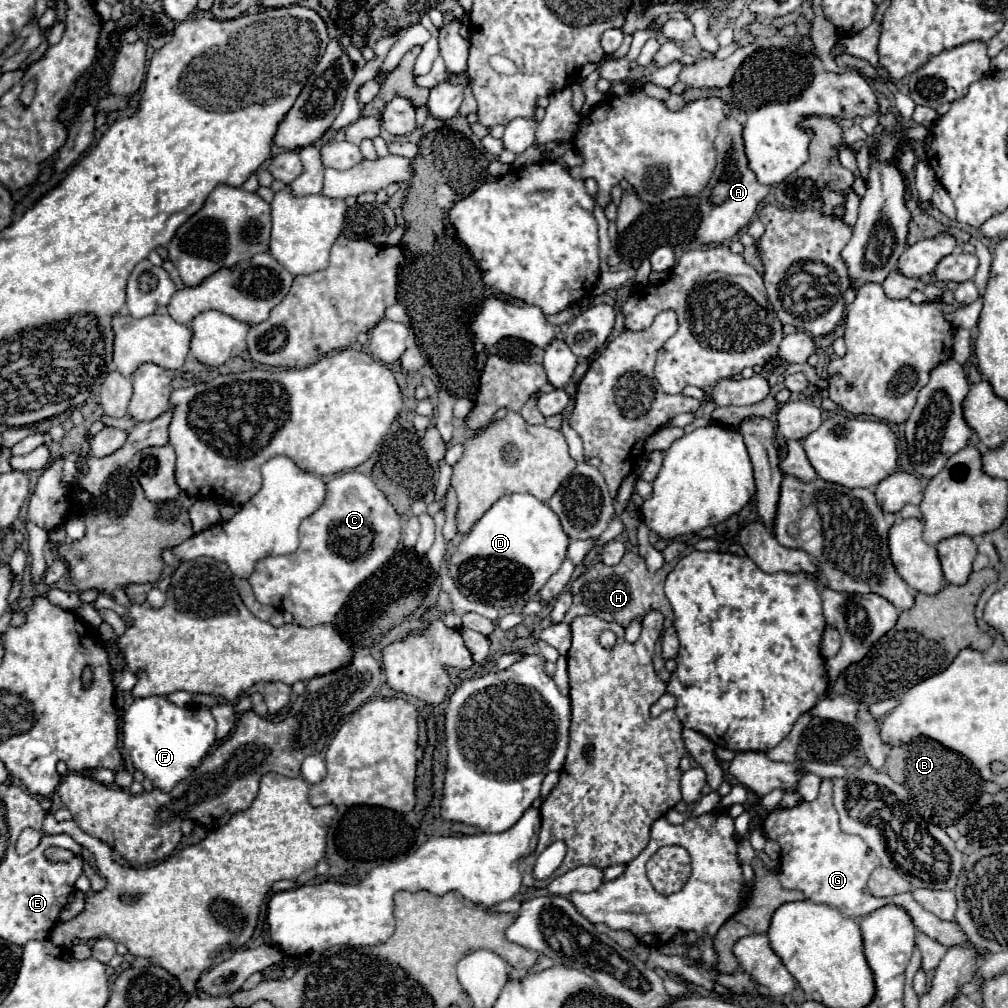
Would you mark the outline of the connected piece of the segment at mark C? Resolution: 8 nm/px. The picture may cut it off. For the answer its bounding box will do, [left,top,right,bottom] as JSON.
[248,472,400,626]

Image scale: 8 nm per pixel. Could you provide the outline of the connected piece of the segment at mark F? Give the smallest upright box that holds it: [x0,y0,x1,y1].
[122,696,216,792]

